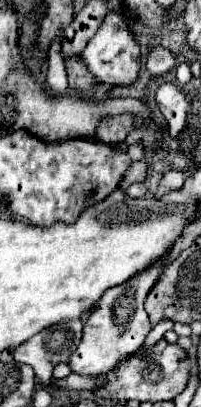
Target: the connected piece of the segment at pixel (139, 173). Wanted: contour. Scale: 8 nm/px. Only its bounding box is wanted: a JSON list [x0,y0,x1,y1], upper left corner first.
[120,161,147,190]

